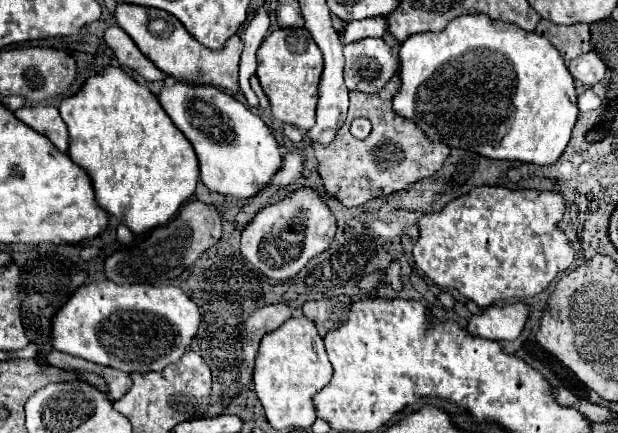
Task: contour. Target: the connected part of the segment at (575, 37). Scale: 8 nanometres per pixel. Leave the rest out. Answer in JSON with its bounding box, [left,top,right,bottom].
[536,20,592,62]

